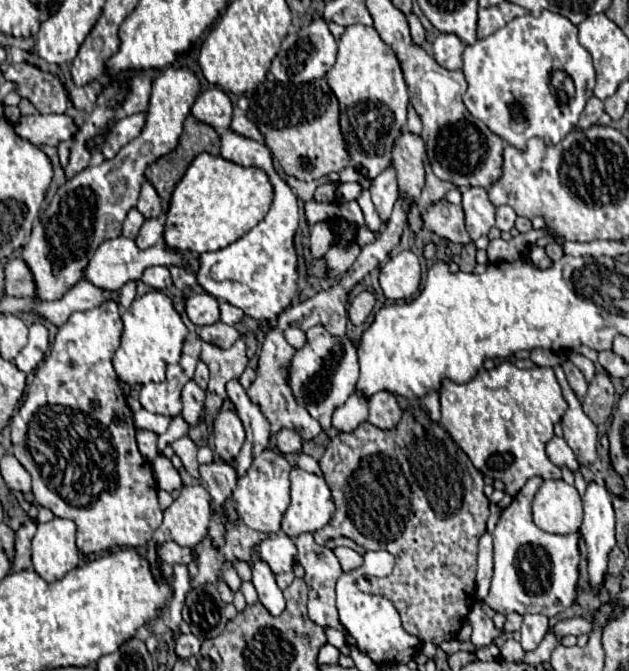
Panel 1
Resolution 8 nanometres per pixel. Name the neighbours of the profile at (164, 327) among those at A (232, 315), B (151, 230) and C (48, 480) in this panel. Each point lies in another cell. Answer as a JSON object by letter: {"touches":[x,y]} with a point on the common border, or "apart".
{"A":"apart","B":"apart","C":{"touches":[118,347]}}

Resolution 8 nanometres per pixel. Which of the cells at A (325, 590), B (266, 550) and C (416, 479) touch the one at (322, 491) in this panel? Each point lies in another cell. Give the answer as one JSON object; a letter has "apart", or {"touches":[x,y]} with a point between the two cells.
{"A":{"touches":[303,534]},"B":{"touches":[287,534]},"C":{"touches":[333,503]}}

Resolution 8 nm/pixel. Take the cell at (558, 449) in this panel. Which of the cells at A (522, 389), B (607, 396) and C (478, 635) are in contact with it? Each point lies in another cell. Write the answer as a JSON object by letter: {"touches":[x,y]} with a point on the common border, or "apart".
{"A":{"touches":[548,456]},"B":"apart","C":"apart"}

